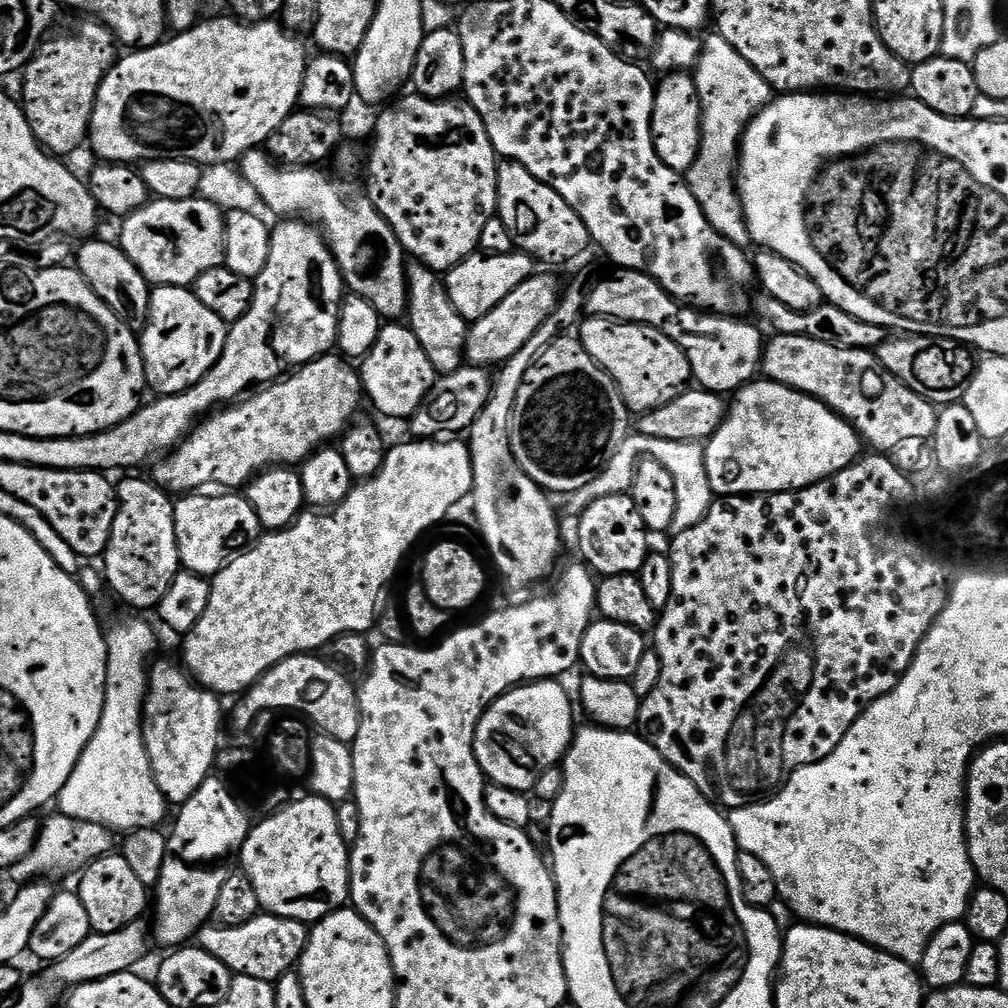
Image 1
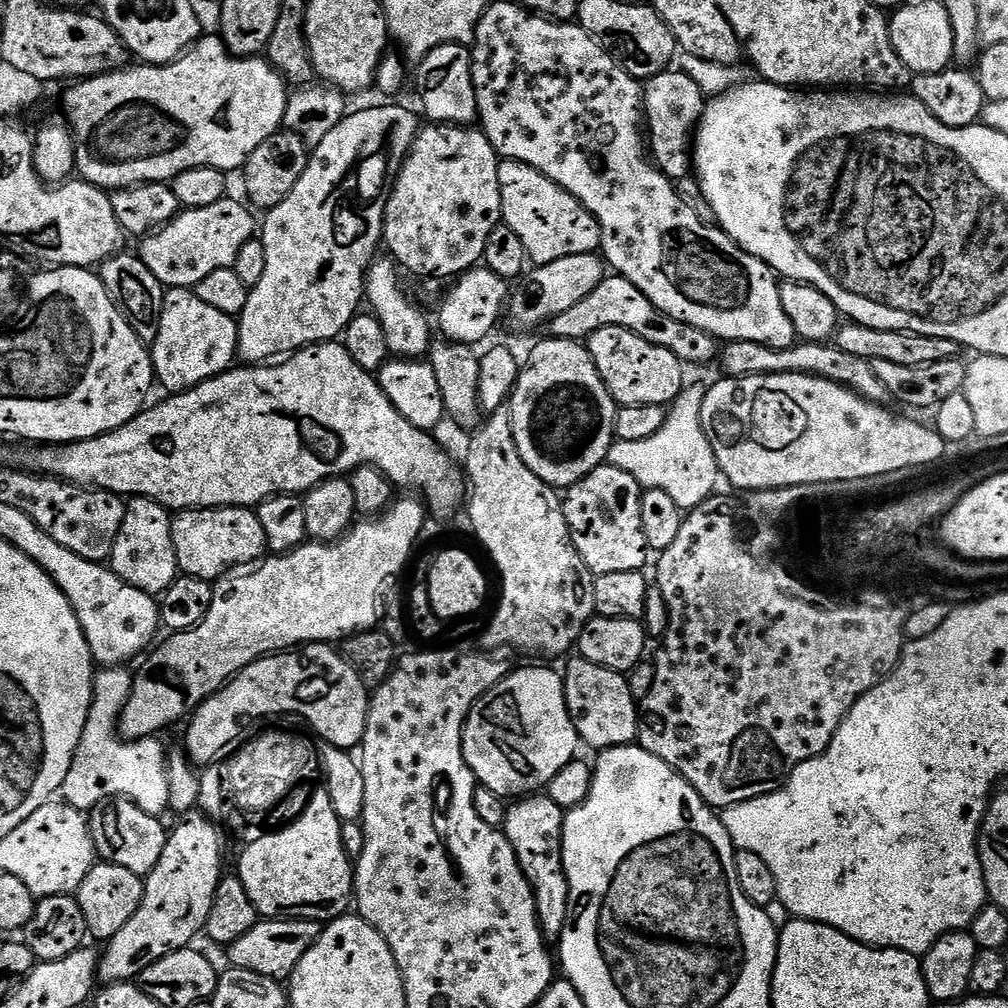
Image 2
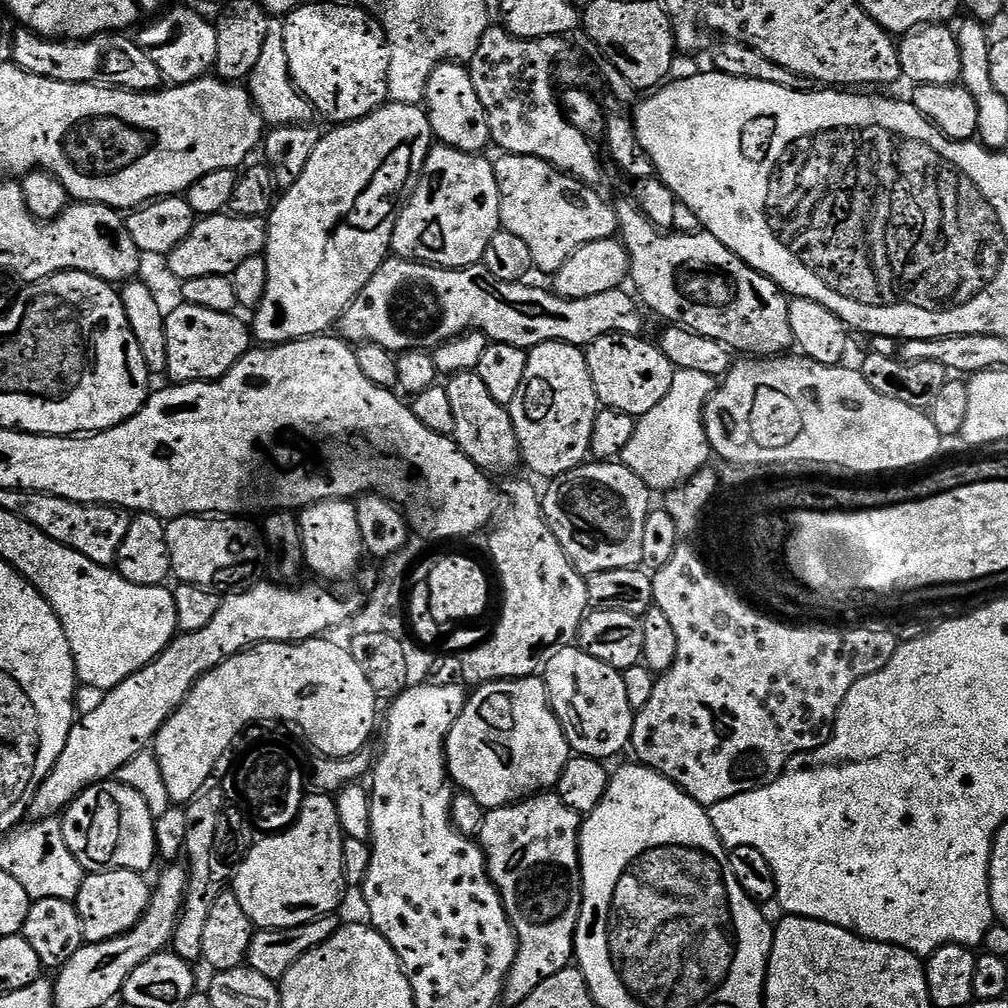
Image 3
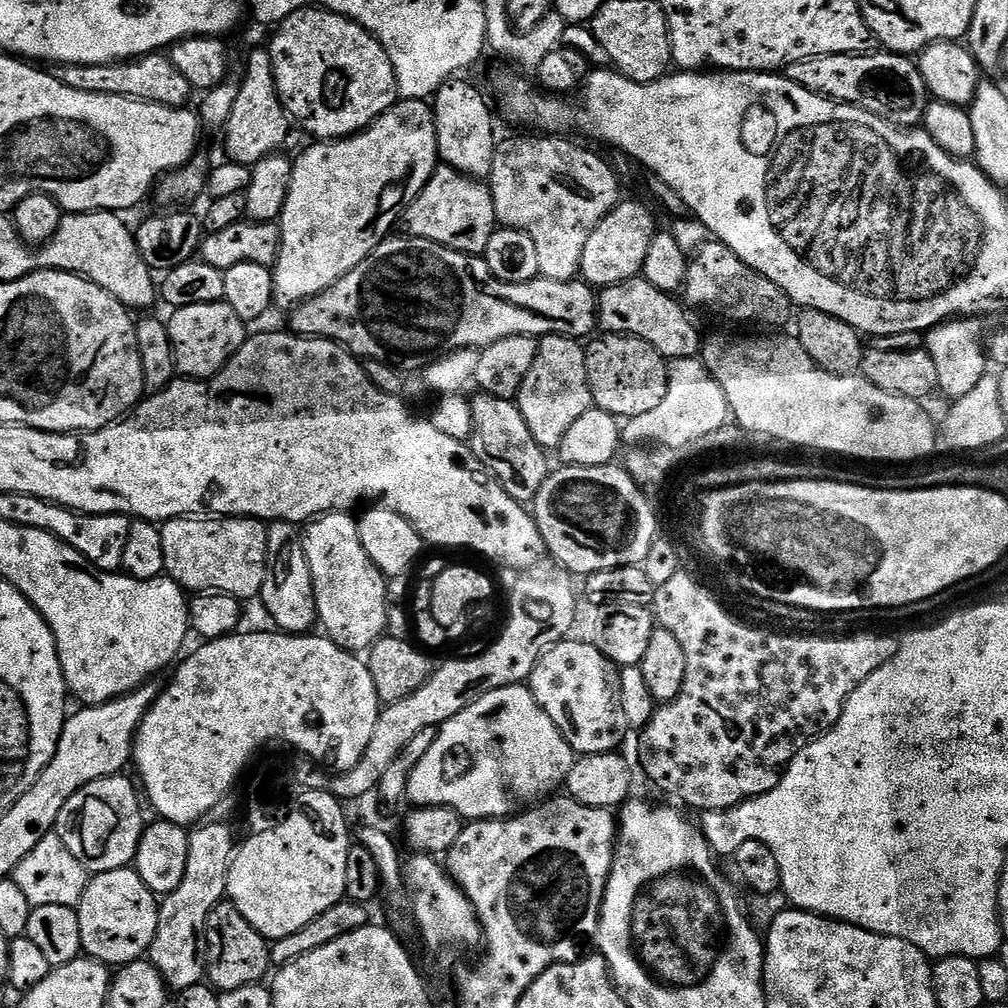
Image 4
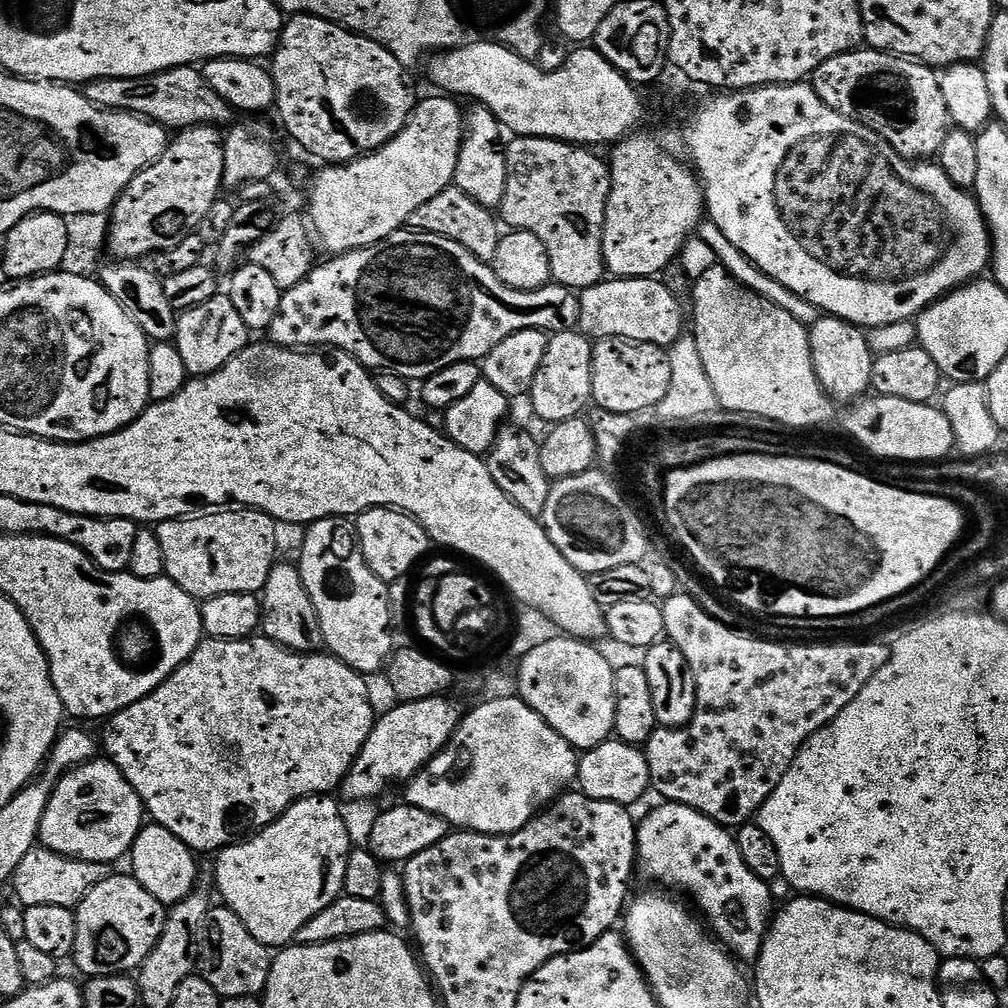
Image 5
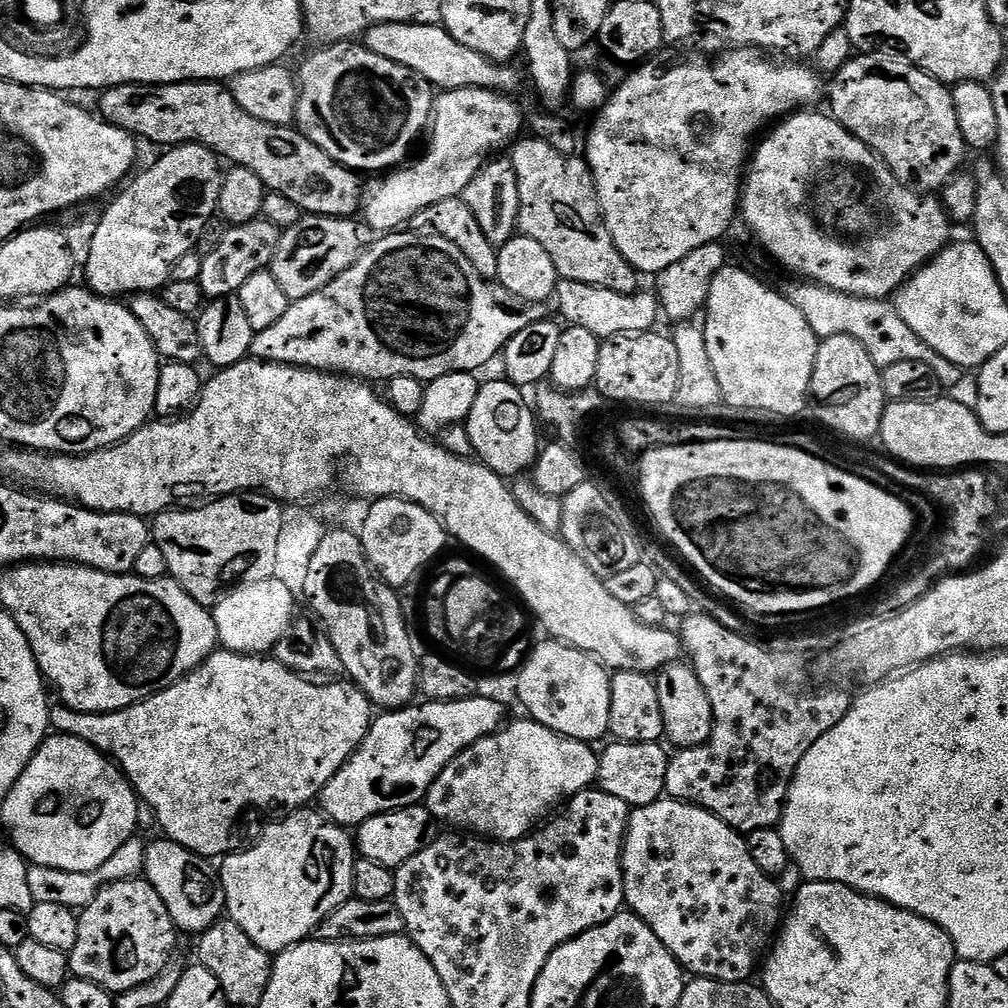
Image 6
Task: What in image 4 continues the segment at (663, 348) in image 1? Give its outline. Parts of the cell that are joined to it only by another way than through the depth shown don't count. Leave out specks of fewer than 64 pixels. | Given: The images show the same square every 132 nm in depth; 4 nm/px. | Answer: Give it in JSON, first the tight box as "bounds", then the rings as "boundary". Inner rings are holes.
{"bounds":[584,334,668,418],"boundary":[[[600,334],[587,341],[584,357],[593,405],[612,416],[627,418],[650,414],[650,410],[666,398],[668,364],[650,342],[633,336]]]}

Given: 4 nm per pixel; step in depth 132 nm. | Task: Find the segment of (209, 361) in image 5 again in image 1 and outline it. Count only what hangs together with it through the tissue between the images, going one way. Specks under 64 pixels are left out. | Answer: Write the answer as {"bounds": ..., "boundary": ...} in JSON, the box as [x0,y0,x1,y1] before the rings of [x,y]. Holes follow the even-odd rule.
{"bounds":[138,287,229,396],"boundary":[[[157,287],[152,293],[148,325],[138,336],[147,387],[160,396],[173,396],[195,386],[220,361],[229,331],[229,325],[214,310],[202,306],[191,287]]]}

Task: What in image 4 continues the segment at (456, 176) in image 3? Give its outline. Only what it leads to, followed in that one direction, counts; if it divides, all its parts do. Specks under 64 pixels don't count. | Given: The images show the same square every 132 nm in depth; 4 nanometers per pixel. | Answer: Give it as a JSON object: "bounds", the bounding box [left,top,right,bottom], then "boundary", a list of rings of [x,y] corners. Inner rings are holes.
{"bounds":[402,167,498,256],"boundary":[[[437,167],[422,194],[418,194],[416,201],[404,211],[402,224],[408,227],[405,228],[407,235],[417,240],[438,242],[470,256],[480,256],[498,227],[491,187],[453,168]]]}

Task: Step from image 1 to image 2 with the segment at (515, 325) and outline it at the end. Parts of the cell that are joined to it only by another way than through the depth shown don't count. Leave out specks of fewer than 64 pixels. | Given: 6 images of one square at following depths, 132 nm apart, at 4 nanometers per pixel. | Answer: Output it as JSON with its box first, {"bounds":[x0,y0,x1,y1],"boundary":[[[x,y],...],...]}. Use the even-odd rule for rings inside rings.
{"bounds":[506,252,605,328],"boundary":[[[591,252],[574,254],[570,258],[558,258],[558,262],[533,267],[515,285],[506,304],[507,319],[509,316],[520,328],[534,328],[544,323],[547,325],[555,320],[558,314],[566,314],[570,306],[578,306],[582,298],[590,295],[603,282],[605,275],[605,261]]]}

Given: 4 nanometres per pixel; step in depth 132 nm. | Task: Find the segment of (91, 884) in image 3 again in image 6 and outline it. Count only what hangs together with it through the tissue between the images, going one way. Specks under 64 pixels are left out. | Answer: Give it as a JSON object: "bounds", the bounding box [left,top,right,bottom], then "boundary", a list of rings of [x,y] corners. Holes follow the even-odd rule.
{"bounds":[68,878,178,994],"boundary":[[[137,878],[107,884],[94,898],[94,902],[82,909],[79,917],[78,942],[68,958],[72,976],[89,980],[110,993],[119,994],[150,982],[169,966],[172,951],[176,948],[178,929],[162,898],[158,898],[158,890],[154,890],[154,886],[149,884],[147,879]]]}

